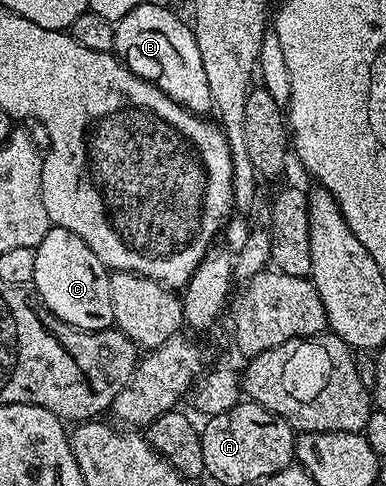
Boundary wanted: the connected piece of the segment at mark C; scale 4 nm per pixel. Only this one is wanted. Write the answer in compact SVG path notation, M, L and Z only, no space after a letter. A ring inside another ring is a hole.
M50 227L49 233L39 242L35 249L35 274L33 275L32 287L37 288L41 295L41 300L45 303L44 307L53 315L59 317L63 322L75 326L84 332L102 332L104 328L114 327L113 307L111 306L111 286L109 285L110 269L106 268L101 261L71 230L66 228Z

